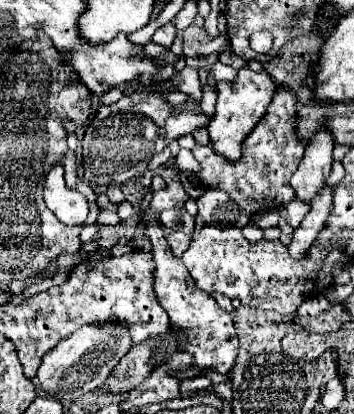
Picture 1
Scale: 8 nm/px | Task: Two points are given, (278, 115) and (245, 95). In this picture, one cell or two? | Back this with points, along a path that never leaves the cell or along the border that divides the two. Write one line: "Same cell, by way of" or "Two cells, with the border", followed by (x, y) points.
Two cells, with the border (241, 157), (241, 144), (244, 143), (244, 139), (253, 131), (259, 120), (268, 112), (267, 108), (273, 101), (278, 87)

